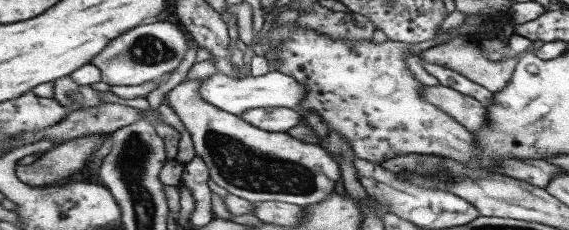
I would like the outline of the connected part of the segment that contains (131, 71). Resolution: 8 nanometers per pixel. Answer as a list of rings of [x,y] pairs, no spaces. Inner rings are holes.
[[[169,21],[145,22],[111,40],[105,49],[91,59],[91,64],[101,71],[101,82],[109,86],[137,86],[155,81],[165,73],[175,72],[189,49],[189,35],[182,27]]]

